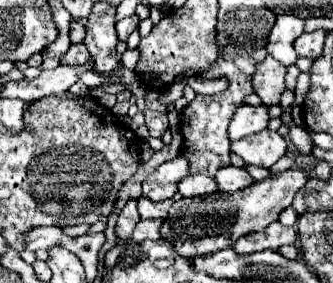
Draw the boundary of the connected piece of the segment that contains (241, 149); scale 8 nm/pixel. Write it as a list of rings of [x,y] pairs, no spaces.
[[[270,129],[232,141],[232,153],[240,155],[248,165],[258,165],[266,169],[270,169],[286,153],[286,147],[288,145],[284,137]]]

